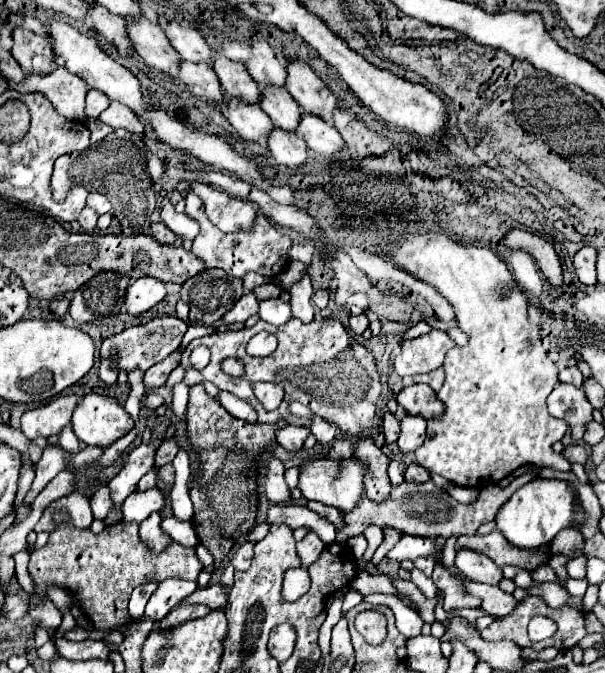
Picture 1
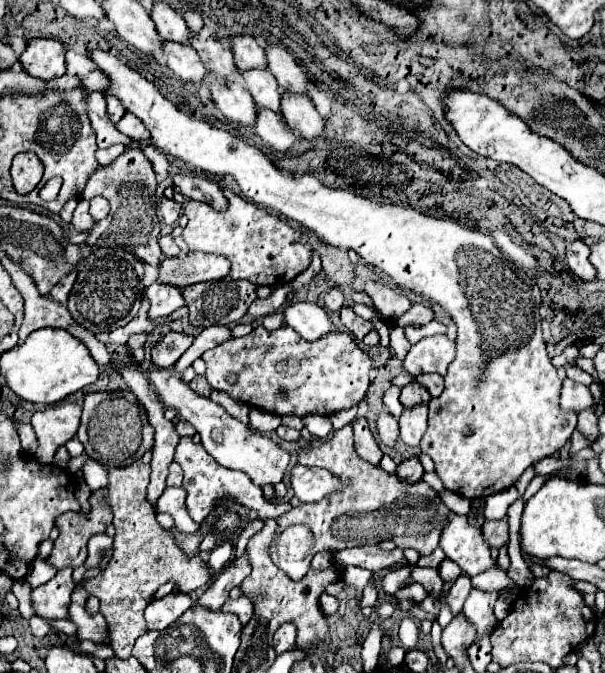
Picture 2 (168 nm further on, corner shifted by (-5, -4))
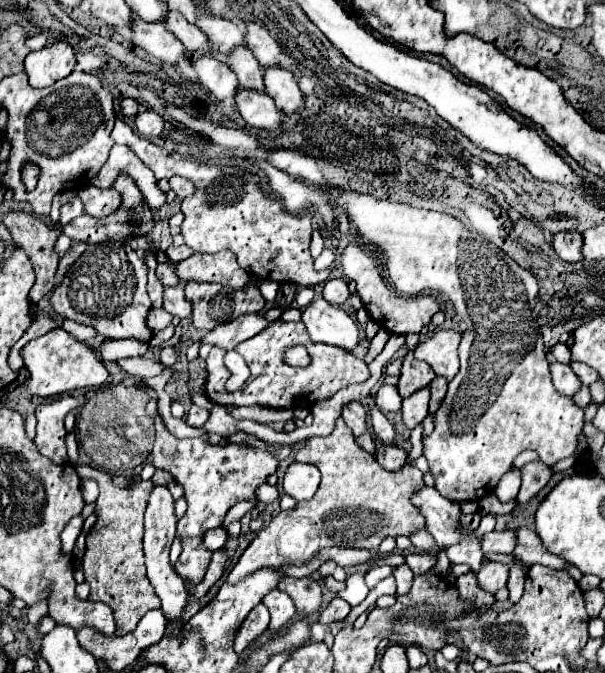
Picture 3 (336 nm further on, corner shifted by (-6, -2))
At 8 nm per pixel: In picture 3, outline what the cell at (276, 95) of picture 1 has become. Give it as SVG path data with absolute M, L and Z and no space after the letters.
M239 46L239 50L235 50L229 56L229 68L237 74L239 84L247 90L257 90L257 92L265 92L265 84L263 84L263 66L257 62L257 58L253 56L253 52L245 46Z

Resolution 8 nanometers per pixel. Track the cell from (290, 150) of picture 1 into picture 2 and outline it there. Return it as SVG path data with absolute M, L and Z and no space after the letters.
M258 108L256 110L254 130L266 146L270 146L278 152L288 152L292 148L292 144L296 142L296 136L290 132L282 114L272 112L268 108Z

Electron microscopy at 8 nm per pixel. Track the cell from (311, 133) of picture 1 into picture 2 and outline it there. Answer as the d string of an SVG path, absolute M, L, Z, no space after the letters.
M282 90L280 114L288 122L288 126L298 130L300 136L304 136L304 138L314 138L322 132L324 118L316 112L316 108L308 96L296 96L292 92Z

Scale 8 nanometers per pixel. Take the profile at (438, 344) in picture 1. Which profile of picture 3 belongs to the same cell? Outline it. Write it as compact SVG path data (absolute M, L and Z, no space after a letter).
M439 330L415 348L415 358L425 360L437 376L445 376L447 380L451 380L459 370L457 358L459 342L461 342L459 332Z

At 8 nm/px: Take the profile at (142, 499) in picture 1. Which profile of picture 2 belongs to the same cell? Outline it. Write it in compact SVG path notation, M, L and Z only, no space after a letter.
M166 488L164 494L162 494L162 498L156 504L156 512L168 512L168 514L172 514L172 518L176 522L176 528L180 532L194 534L194 532L200 530L200 526L196 522L192 522L192 518L188 516L184 500L186 500L184 488Z

